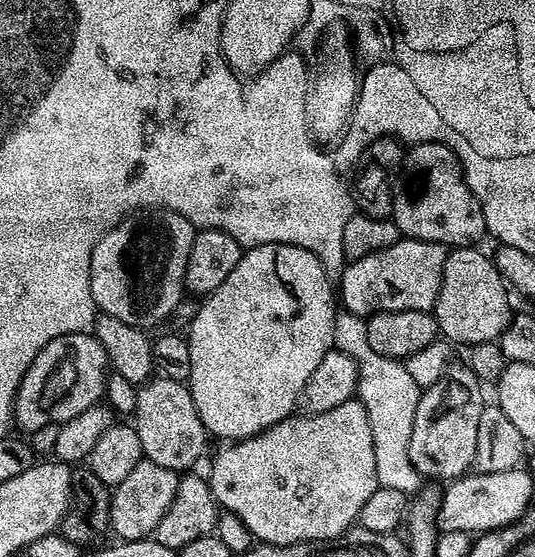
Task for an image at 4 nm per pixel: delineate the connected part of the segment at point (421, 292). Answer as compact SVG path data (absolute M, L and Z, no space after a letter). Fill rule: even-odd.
M402 237L395 245L385 247L381 251L373 251L367 257L355 259L345 264L339 284L339 303L344 310L368 317L380 311L416 311L432 312L435 301L439 297L439 289L443 281L443 269L449 256L444 243L428 243L422 239L407 239Z

